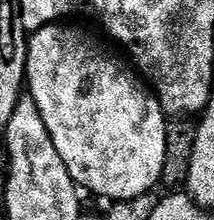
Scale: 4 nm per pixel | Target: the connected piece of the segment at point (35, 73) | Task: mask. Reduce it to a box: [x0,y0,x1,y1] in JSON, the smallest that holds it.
[26,24,168,202]

